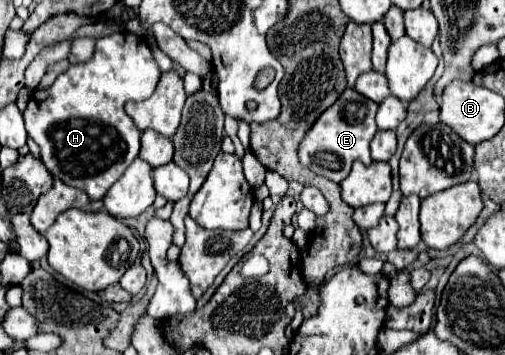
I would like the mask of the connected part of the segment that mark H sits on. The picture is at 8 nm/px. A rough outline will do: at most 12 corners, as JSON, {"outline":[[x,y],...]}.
{"outline":[[98,39],[34,91],[24,121],[42,163],[92,201],[128,169],[126,101],[162,71],[146,39]]}

